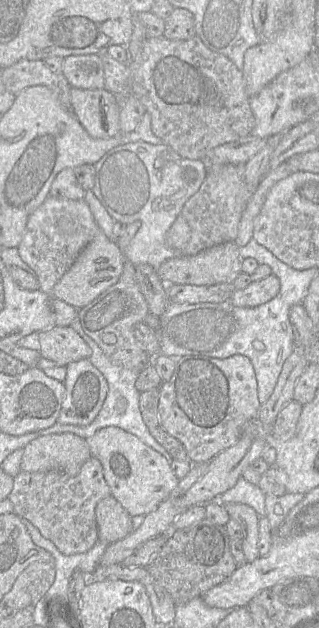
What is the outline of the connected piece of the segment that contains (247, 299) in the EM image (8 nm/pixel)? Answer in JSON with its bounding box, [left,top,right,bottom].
[229,273,279,307]

